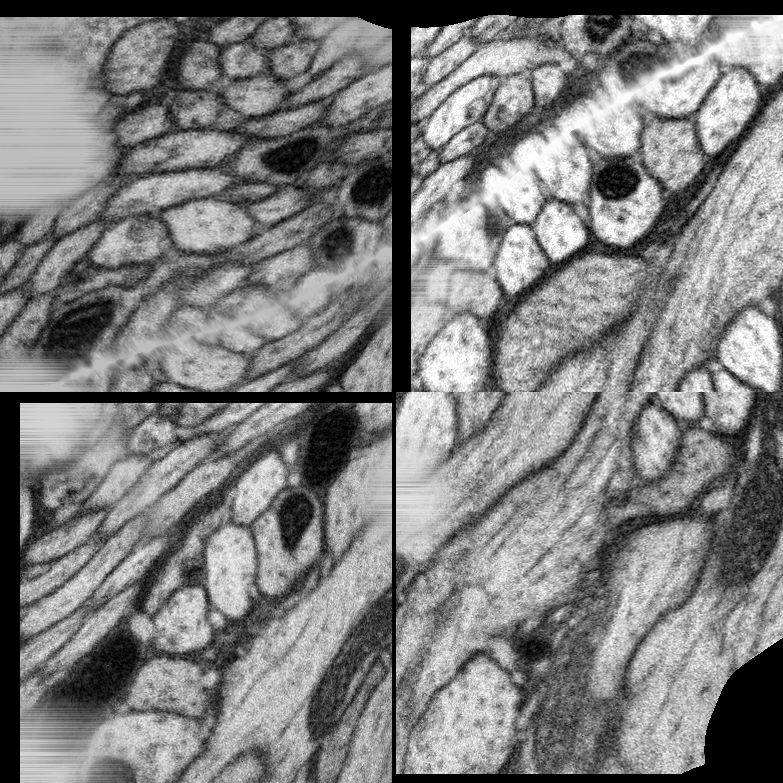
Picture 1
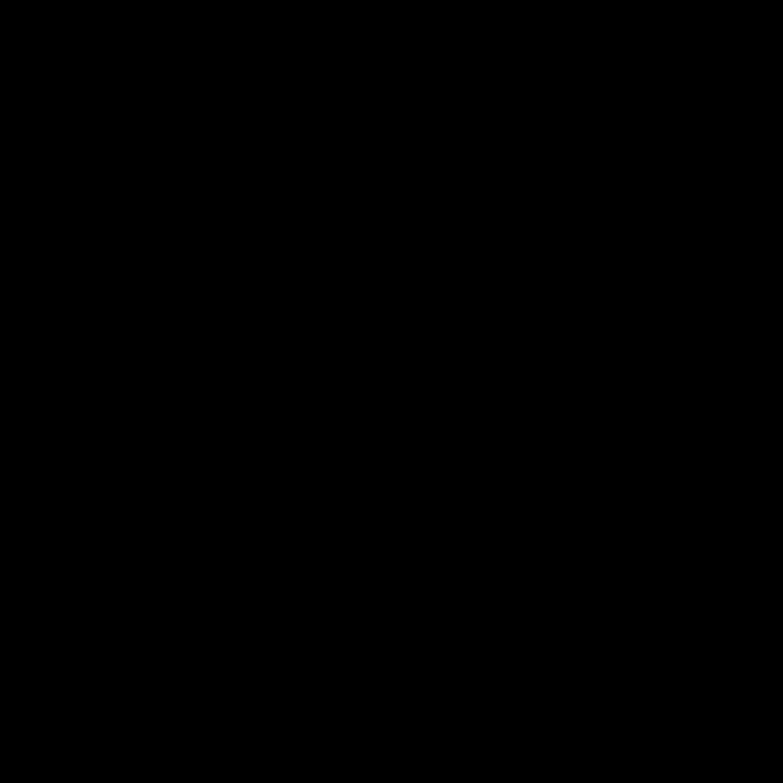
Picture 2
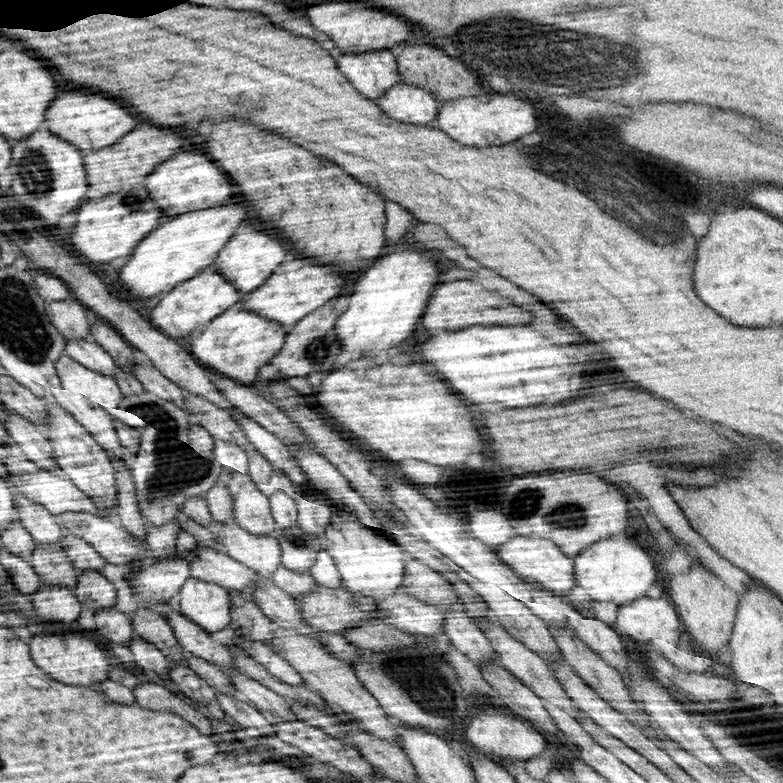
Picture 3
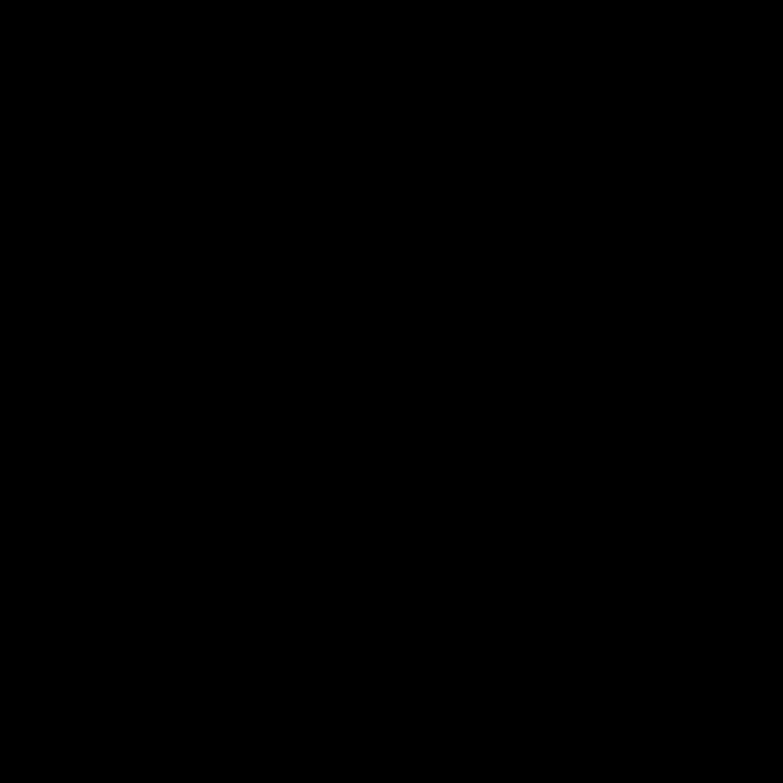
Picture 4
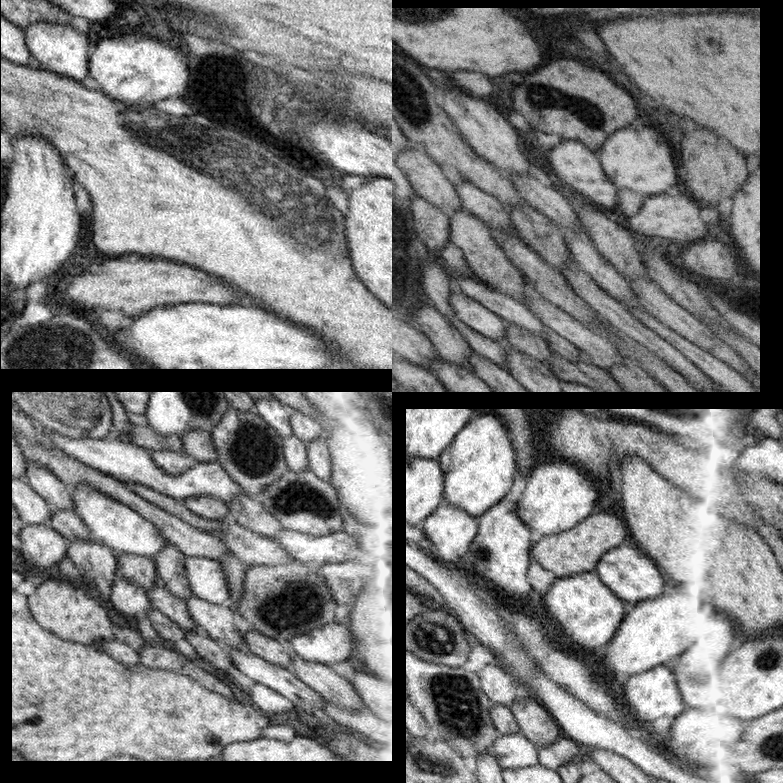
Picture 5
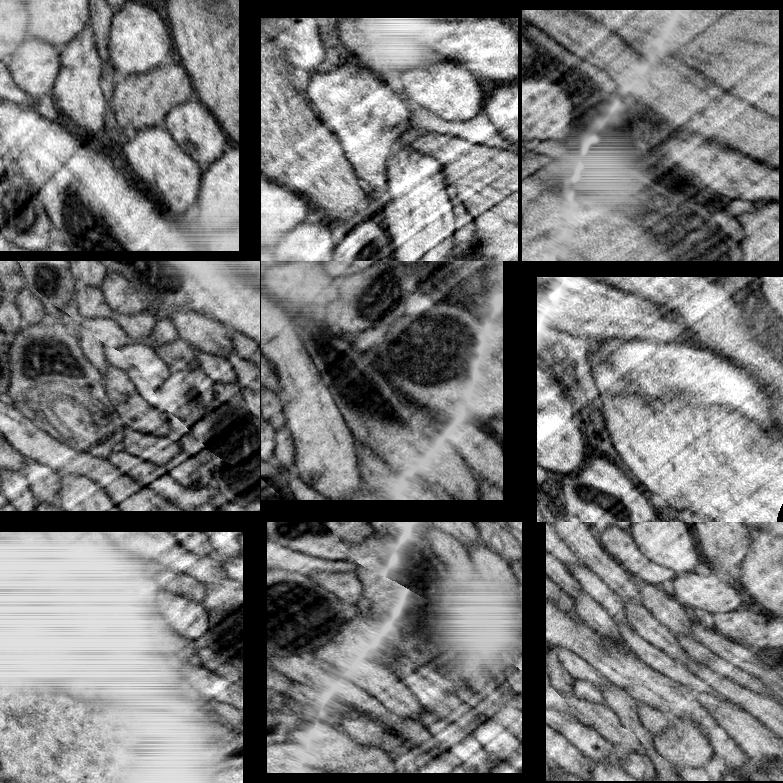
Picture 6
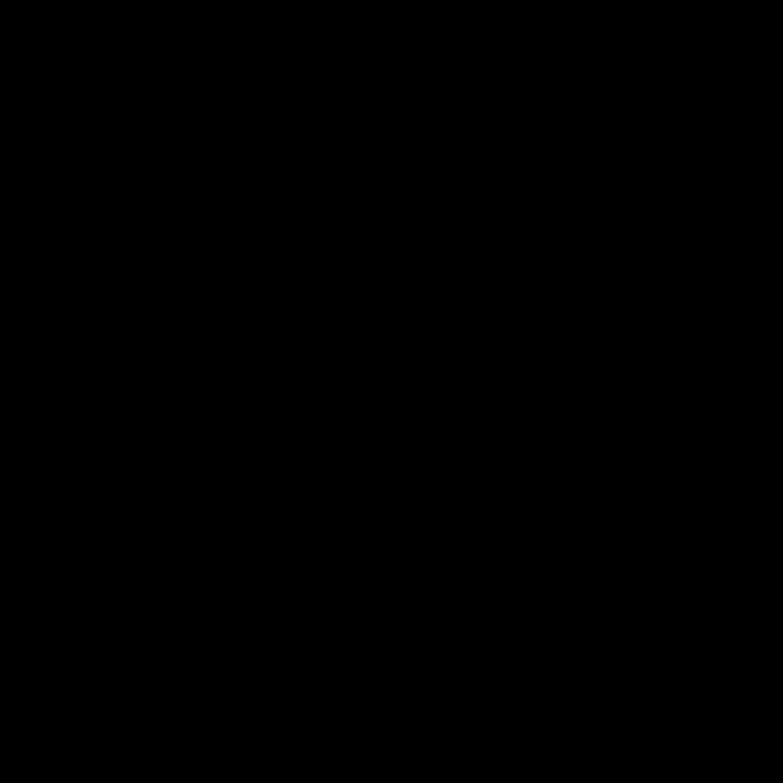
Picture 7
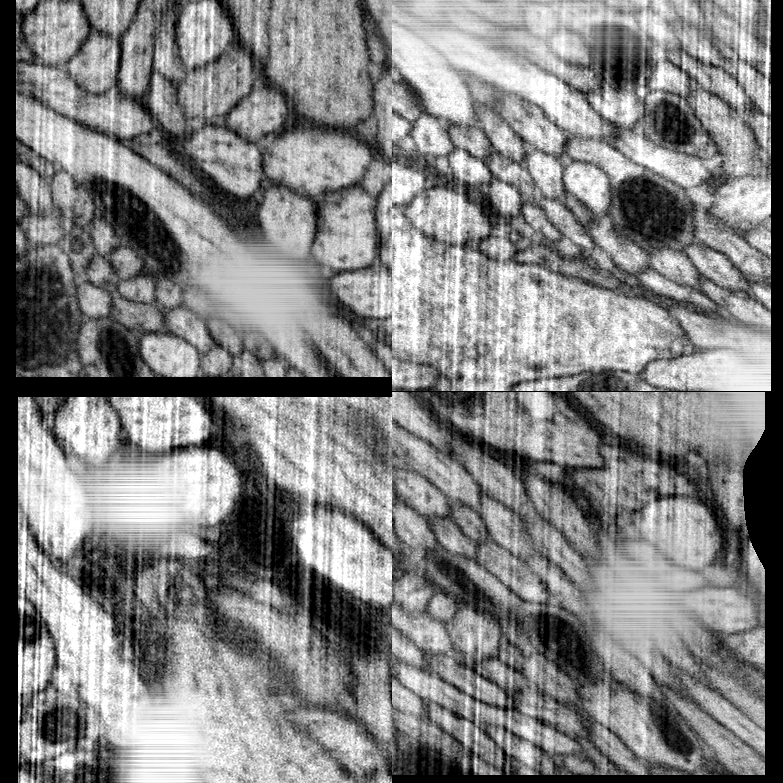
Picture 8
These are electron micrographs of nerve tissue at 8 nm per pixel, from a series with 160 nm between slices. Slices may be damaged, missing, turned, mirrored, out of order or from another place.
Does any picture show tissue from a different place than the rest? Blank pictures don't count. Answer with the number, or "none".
none

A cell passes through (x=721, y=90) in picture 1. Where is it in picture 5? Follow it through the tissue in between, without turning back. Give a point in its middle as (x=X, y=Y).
(x=557, y=497)

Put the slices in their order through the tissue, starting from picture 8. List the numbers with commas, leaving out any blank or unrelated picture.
8, 6, 5, 3, 1

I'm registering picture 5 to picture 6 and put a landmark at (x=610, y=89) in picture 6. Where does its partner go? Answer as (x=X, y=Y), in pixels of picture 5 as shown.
(x=237, y=40)

